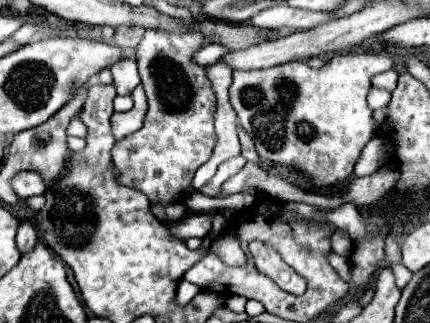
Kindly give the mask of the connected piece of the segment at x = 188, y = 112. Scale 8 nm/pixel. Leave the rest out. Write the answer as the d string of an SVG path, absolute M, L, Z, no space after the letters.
M146 30L142 42L136 46L136 60L142 76L142 86L148 96L148 112L144 118L144 126L118 140L112 148L112 164L118 172L118 184L134 188L148 196L150 204L176 204L194 192L192 178L194 172L212 156L216 146L214 132L214 110L216 110L216 94L212 92L212 84L204 72L206 66L200 66L192 60L192 56L204 46L204 36L200 32L186 34L162 34L158 30Z

